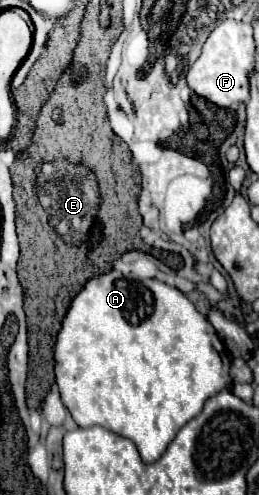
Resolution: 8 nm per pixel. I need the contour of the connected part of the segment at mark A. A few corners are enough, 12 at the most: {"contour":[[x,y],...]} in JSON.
{"contour":[[111,269],[55,345],[79,427],[155,463],[231,385],[175,287]]}

